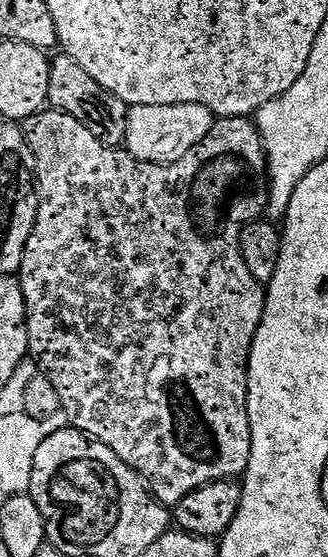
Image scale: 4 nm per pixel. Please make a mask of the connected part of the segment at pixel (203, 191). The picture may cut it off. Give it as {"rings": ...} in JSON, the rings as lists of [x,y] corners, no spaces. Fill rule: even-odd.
{"rings":[[[52,107],[46,108],[24,122],[23,132],[25,141],[29,144],[29,150],[33,153],[35,184],[37,186],[37,218],[35,219],[35,227],[27,239],[27,247],[23,251],[21,272],[19,274],[23,299],[25,300],[25,322],[29,332],[29,357],[37,364],[38,374],[51,379],[51,383],[55,386],[55,392],[59,394],[61,413],[63,417],[69,420],[66,422],[80,433],[86,433],[87,436],[94,437],[95,440],[103,442],[107,447],[111,447],[111,451],[115,451],[115,455],[119,455],[119,459],[123,459],[123,463],[127,463],[127,467],[134,469],[145,480],[154,497],[166,507],[176,507],[182,499],[187,495],[191,495],[191,491],[209,485],[213,481],[231,481],[240,478],[247,471],[251,459],[251,423],[247,411],[249,356],[251,355],[253,340],[263,319],[265,294],[267,292],[266,286],[259,284],[255,279],[255,275],[251,275],[251,271],[241,254],[242,231],[251,222],[264,218],[269,208],[269,161],[265,158],[265,144],[256,124],[249,117],[223,117],[214,120],[213,130],[207,135],[207,139],[203,139],[203,143],[191,147],[191,151],[187,151],[187,155],[183,155],[183,159],[179,159],[170,165],[156,165],[155,163],[140,161],[131,156],[129,150],[124,147],[110,147],[99,143],[99,139],[95,139],[95,135],[91,135],[91,131],[87,131],[87,127],[83,127],[83,123],[79,123],[79,119],[71,119],[71,115],[61,113]]]}

